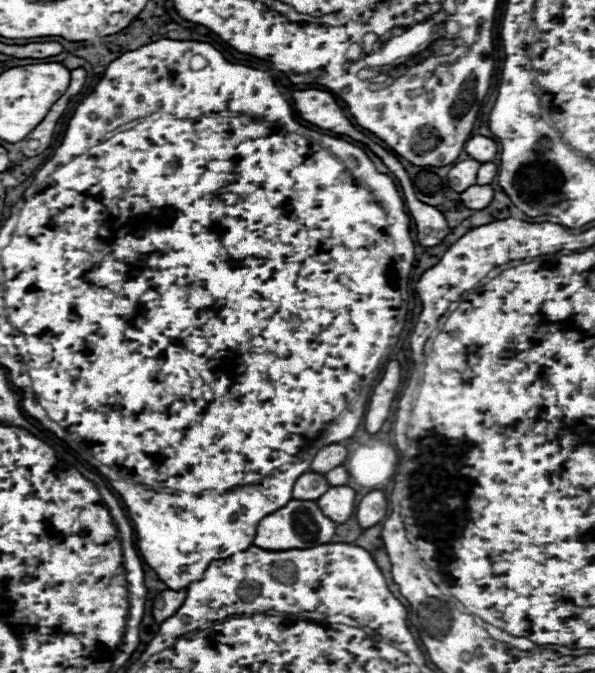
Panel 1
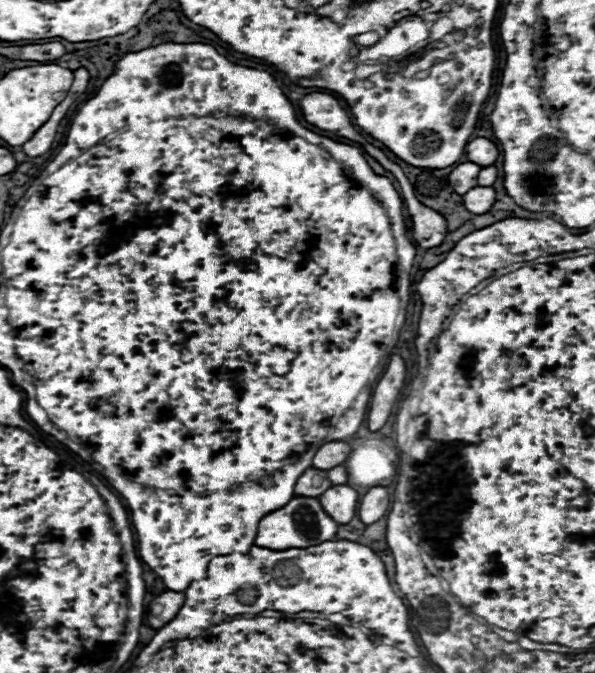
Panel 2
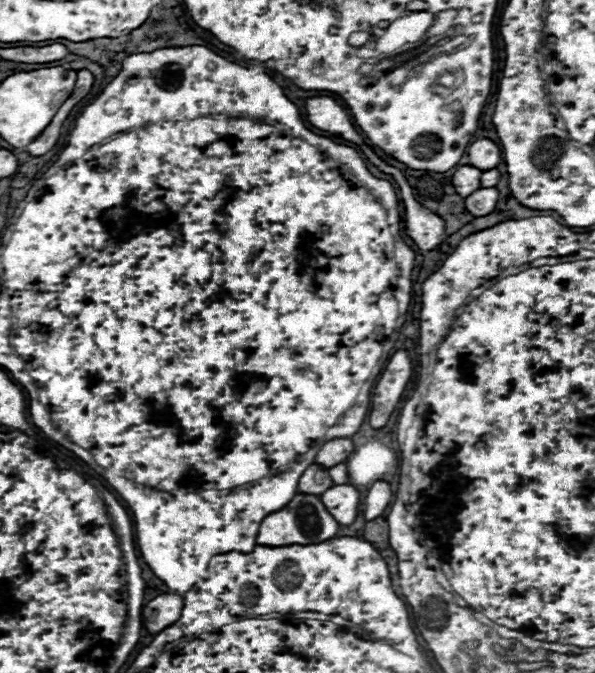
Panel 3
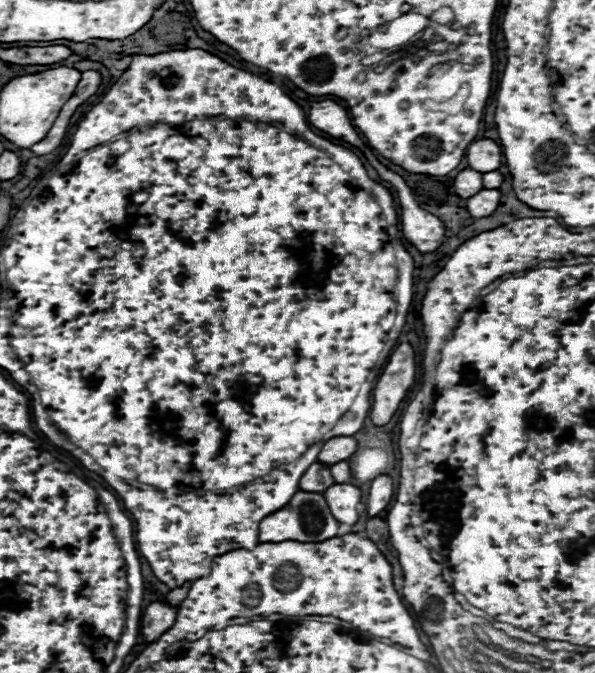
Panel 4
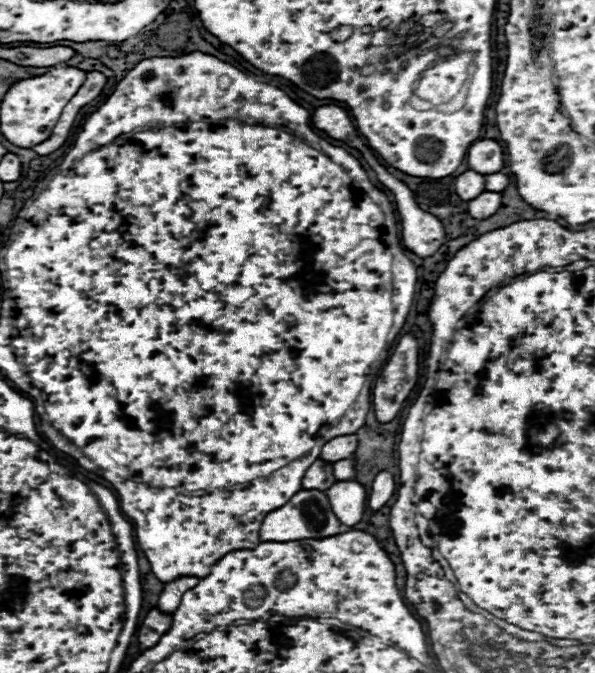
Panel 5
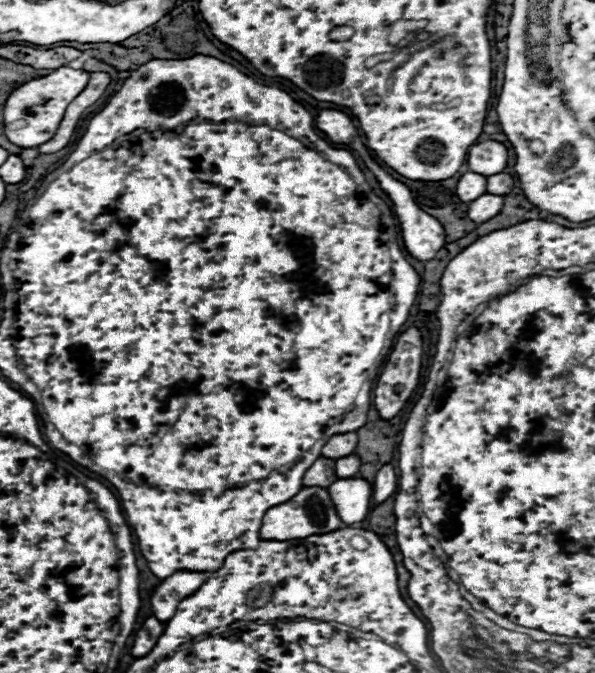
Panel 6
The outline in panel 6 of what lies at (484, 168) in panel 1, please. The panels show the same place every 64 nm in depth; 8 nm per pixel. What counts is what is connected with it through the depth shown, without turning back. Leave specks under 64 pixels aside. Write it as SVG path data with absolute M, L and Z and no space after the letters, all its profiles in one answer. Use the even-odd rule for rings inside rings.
M500 172L500 174L494 174L494 176L488 176L488 184L486 184L486 192L496 192L498 196L504 196L512 190L514 186L514 178L506 172Z

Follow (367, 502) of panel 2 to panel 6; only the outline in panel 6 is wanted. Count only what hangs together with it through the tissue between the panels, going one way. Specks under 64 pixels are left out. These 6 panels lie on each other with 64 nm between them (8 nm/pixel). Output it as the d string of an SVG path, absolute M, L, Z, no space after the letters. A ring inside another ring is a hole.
M390 464L382 466L376 474L376 480L372 484L372 502L374 506L382 504L386 498L390 498L398 488L398 482L396 482L396 474L394 474L394 468Z

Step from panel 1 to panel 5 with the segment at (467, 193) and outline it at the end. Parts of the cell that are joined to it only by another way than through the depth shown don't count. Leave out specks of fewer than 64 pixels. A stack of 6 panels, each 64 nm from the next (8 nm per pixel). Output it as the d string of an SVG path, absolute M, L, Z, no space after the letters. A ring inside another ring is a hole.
M484 190L480 196L468 200L468 214L476 220L486 220L492 216L502 204L502 194L500 192L488 192Z

